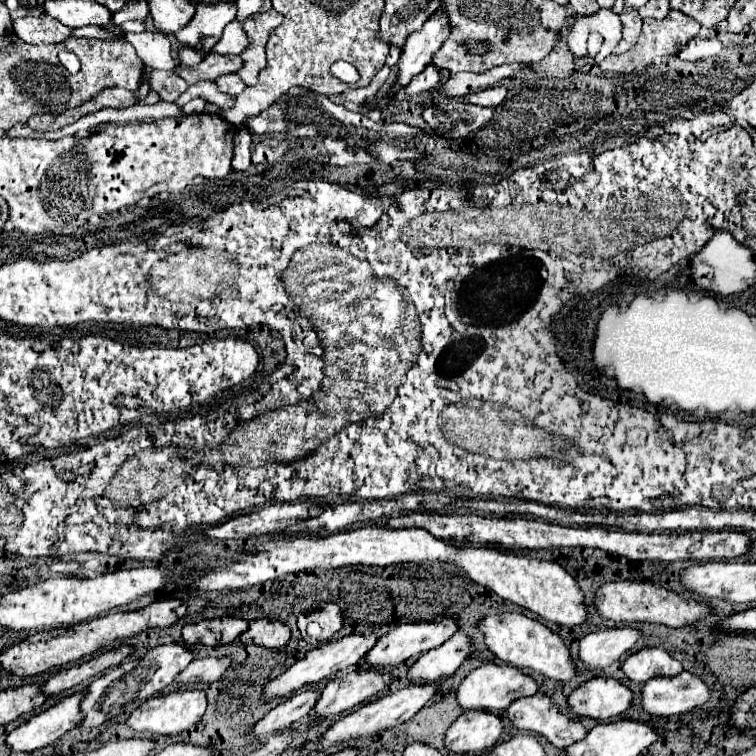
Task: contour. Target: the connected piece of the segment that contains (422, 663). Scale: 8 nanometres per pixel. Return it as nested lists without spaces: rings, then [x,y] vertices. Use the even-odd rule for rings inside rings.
[[[457,632],[439,648],[425,652],[409,670],[413,682],[429,682],[441,676],[451,676],[473,654],[473,642],[465,632]]]

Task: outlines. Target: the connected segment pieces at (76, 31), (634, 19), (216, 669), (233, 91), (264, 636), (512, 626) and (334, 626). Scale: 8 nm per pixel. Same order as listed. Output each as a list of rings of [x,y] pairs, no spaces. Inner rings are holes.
[[[87,26],[87,28],[73,28],[71,36],[85,36],[85,38],[115,38],[111,32],[103,32],[97,26]]]
[[[633,10],[633,12],[621,12],[621,22],[623,22],[623,38],[617,44],[617,48],[613,50],[615,54],[627,52],[639,38],[641,32],[641,16]]]
[[[223,656],[223,658],[197,658],[193,660],[183,674],[179,674],[177,682],[183,686],[195,686],[195,684],[203,684],[203,682],[215,682],[219,680],[227,668],[231,666],[231,658]]]
[[[237,74],[219,76],[219,78],[215,80],[215,84],[219,86],[219,90],[221,90],[223,94],[229,94],[229,96],[239,96],[239,94],[243,92],[243,88],[245,88],[243,80],[241,80]]]
[[[259,618],[259,620],[251,620],[249,628],[239,636],[239,640],[243,644],[259,644],[265,648],[281,648],[289,642],[289,626],[283,622],[275,622],[275,620],[267,620],[267,618]]]
[[[493,614],[479,622],[479,630],[485,634],[487,648],[507,664],[543,674],[559,682],[569,682],[577,674],[577,668],[571,660],[571,652],[561,640],[561,636],[533,618],[527,618],[523,614]]]
[[[331,602],[323,604],[323,608],[311,612],[309,616],[301,616],[299,618],[299,630],[303,632],[305,624],[309,624],[309,622],[319,622],[319,626],[323,628],[323,632],[319,636],[319,642],[327,642],[327,640],[331,640],[337,634],[337,630],[343,628],[341,608],[337,604],[331,604]]]

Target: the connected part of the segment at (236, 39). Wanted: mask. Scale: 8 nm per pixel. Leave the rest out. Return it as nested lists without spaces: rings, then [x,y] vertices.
[[[233,20],[233,22],[229,22],[229,24],[225,26],[223,36],[221,36],[221,39],[213,47],[212,51],[221,55],[240,55],[241,52],[245,50],[247,44],[249,44],[249,42],[247,42],[247,36],[245,36],[241,24],[239,24],[237,20]]]

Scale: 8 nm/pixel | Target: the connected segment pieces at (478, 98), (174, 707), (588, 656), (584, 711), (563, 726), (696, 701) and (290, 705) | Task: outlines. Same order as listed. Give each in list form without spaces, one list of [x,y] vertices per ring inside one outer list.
[[[495,86],[495,88],[477,90],[467,100],[471,104],[475,104],[475,106],[491,106],[491,108],[495,108],[495,106],[499,106],[503,102],[505,94],[507,94],[507,88],[505,86]]]
[[[175,690],[163,696],[155,696],[143,704],[139,704],[133,714],[129,716],[127,724],[139,732],[139,734],[149,734],[149,736],[161,736],[161,734],[169,734],[175,736],[187,728],[191,728],[193,724],[197,724],[207,708],[207,698],[203,690]]]
[[[605,628],[587,634],[579,642],[579,660],[591,668],[607,668],[625,652],[633,650],[641,632],[637,628]]]
[[[591,678],[569,696],[569,706],[579,716],[609,720],[623,714],[633,700],[633,692],[613,678]]]
[[[545,694],[515,700],[509,706],[507,716],[515,728],[539,734],[557,748],[569,748],[587,734],[579,720],[571,720],[569,716],[561,714]]]
[[[681,672],[675,678],[651,678],[643,688],[643,708],[653,716],[685,714],[707,702],[707,684],[691,672]]]
[[[303,690],[303,692],[297,692],[295,696],[291,696],[289,700],[281,702],[265,718],[261,718],[255,724],[255,728],[253,728],[255,736],[259,736],[259,738],[271,736],[271,734],[287,730],[295,722],[303,720],[313,710],[315,702],[319,700],[319,694],[321,694],[319,690]]]

